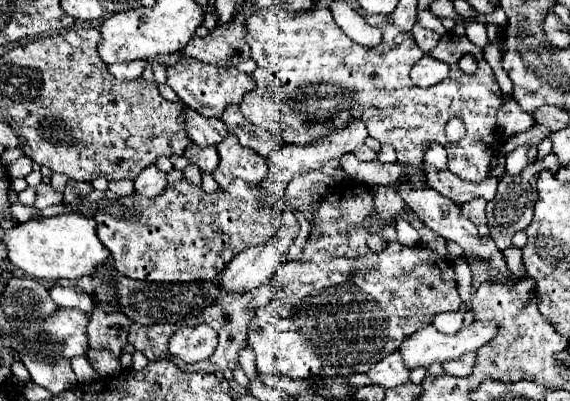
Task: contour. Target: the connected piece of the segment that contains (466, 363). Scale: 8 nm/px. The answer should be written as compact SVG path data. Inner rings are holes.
M469 352L469 354L463 354L459 360L453 360L453 362L445 362L443 368L447 374L451 376L459 376L459 378L465 378L473 372L475 368L475 362L477 362L477 356L475 352Z

